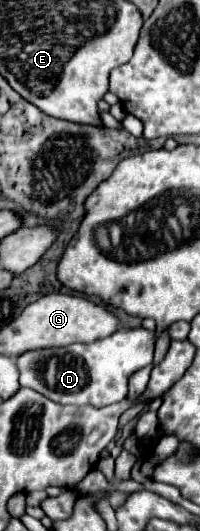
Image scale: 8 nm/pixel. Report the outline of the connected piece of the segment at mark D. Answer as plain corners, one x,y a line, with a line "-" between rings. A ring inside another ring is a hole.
122,328
108,338
92,344
68,344
62,348
44,348
24,352
16,358
20,384
40,392
58,404
108,406
128,394
128,376
138,368
152,364
154,332
144,328

